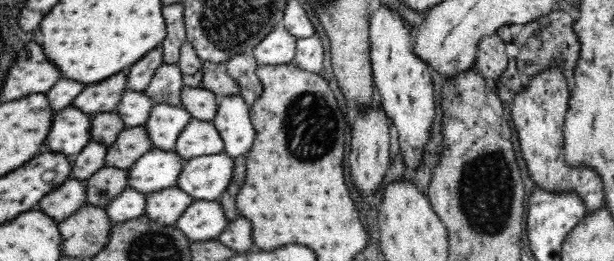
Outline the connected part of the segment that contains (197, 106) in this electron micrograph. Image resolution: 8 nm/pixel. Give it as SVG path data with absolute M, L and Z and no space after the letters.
M183 85L181 88L181 105L187 109L192 118L212 121L217 110L217 95L202 87Z

